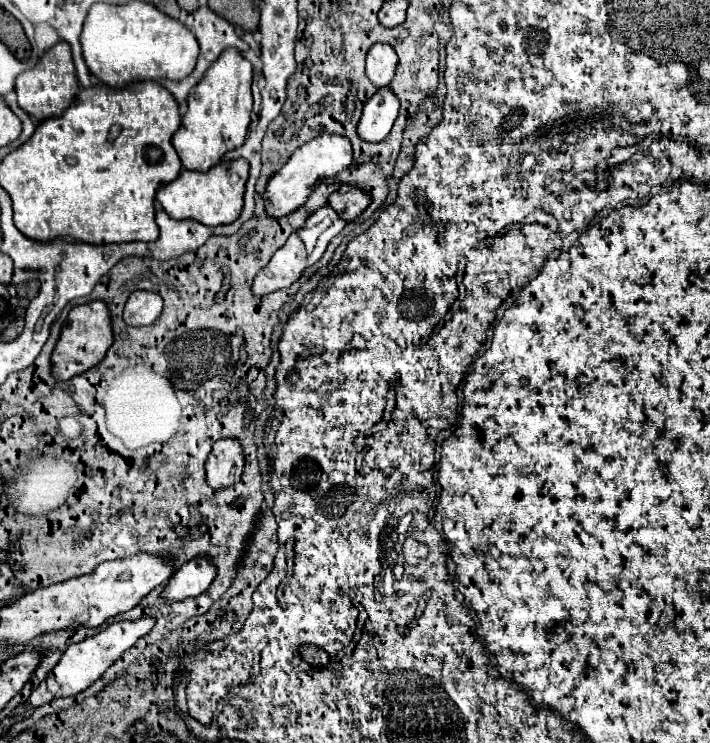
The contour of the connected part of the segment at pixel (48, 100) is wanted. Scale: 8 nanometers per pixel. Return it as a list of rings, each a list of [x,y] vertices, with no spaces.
[[[58,42],[50,50],[42,54],[38,64],[28,72],[22,72],[16,78],[16,92],[18,92],[18,106],[38,120],[46,120],[52,116],[62,114],[78,94],[78,78],[76,68],[72,62],[72,52],[68,42]]]

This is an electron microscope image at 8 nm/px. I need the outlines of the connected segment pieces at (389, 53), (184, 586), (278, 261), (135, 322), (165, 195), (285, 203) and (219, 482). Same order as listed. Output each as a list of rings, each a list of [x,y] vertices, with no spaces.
[[[374,44],[366,56],[366,76],[372,84],[384,88],[390,84],[396,72],[396,64],[398,56],[388,44]]]
[[[194,558],[186,562],[176,576],[164,586],[160,598],[162,600],[186,600],[186,598],[196,598],[200,596],[208,584],[214,580],[216,570],[212,568],[212,562],[204,558]]]
[[[330,206],[320,208],[320,210],[316,212],[316,216],[318,216],[318,222],[320,222],[320,220],[324,220],[324,218],[330,218],[330,220],[332,220],[332,224],[330,224],[330,228],[326,228],[326,230],[318,236],[314,250],[312,250],[312,252],[308,252],[308,250],[306,250],[306,246],[304,246],[304,242],[302,242],[302,238],[294,232],[294,234],[286,240],[286,244],[284,244],[282,248],[278,248],[278,252],[272,256],[272,260],[268,262],[268,266],[264,266],[264,268],[256,274],[254,284],[252,284],[252,292],[254,292],[256,296],[264,296],[264,294],[276,292],[276,290],[280,290],[280,288],[288,288],[292,282],[296,282],[308,266],[316,264],[316,262],[322,258],[322,254],[324,254],[326,246],[330,244],[330,240],[332,240],[338,232],[342,232],[342,228],[346,226],[346,222],[344,222],[342,218],[338,218],[338,214],[336,214]]]
[[[136,290],[130,294],[124,308],[124,322],[130,326],[148,326],[162,314],[162,296],[148,290]]]
[[[244,158],[232,160],[228,164],[216,164],[208,172],[194,172],[184,170],[176,180],[162,186],[156,194],[156,200],[162,204],[168,216],[176,220],[192,218],[206,226],[220,226],[230,224],[240,216],[240,208],[244,204],[244,184],[248,180],[248,162]]]
[[[320,134],[316,138],[312,138],[310,142],[306,142],[304,146],[300,146],[290,160],[270,178],[266,192],[264,192],[264,206],[266,206],[266,214],[272,220],[280,220],[284,216],[288,216],[290,212],[298,210],[308,196],[314,190],[314,182],[336,176],[338,172],[342,172],[344,168],[348,168],[348,164],[352,162],[352,146],[350,140],[346,140],[346,136],[338,136],[338,134]]]
[[[220,440],[206,460],[206,484],[214,490],[228,488],[240,480],[244,454],[238,440]]]

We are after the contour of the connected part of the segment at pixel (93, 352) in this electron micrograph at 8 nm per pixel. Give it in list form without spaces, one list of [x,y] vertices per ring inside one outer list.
[[[94,300],[84,306],[74,306],[68,314],[68,322],[64,324],[52,352],[52,376],[56,380],[70,380],[80,372],[86,372],[88,368],[96,366],[104,358],[110,344],[112,344],[112,324],[110,324],[106,304]]]

